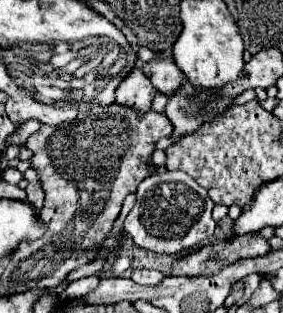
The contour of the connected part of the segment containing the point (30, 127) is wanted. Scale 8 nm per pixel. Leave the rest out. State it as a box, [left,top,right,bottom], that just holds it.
[18,120,41,144]

